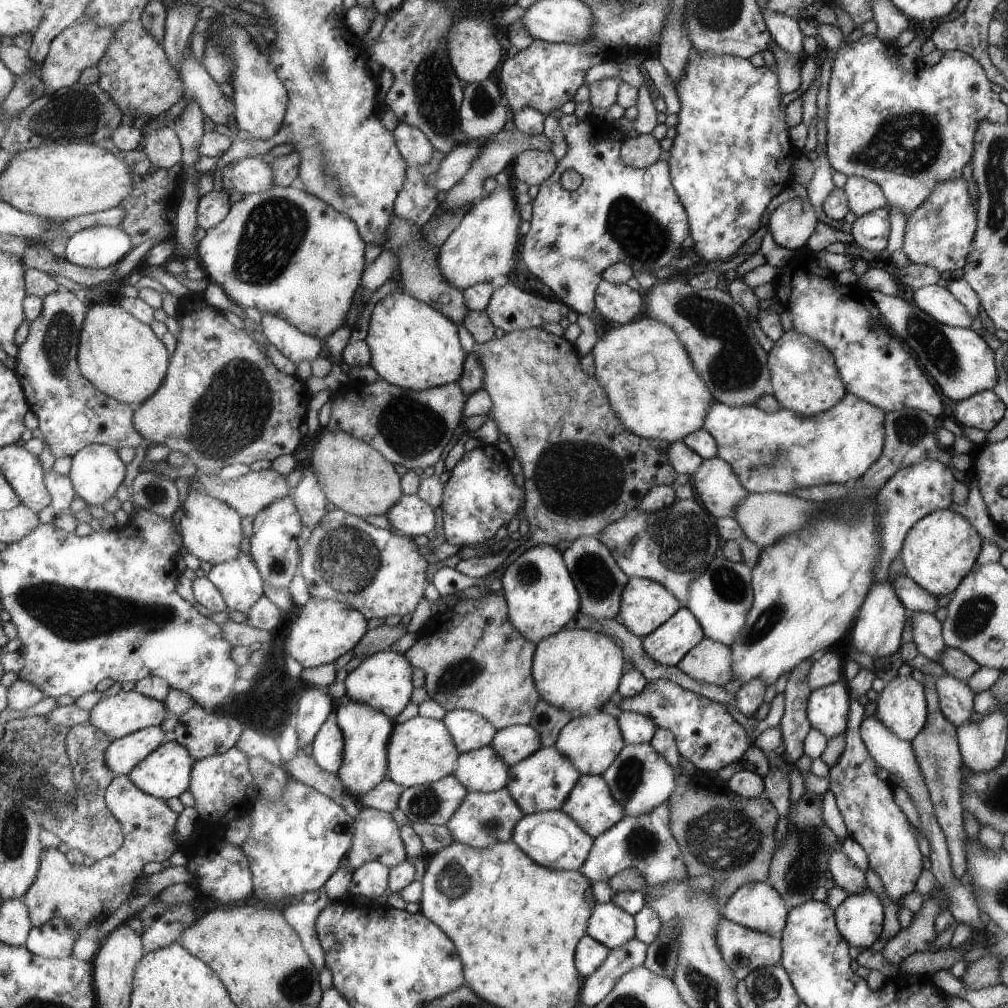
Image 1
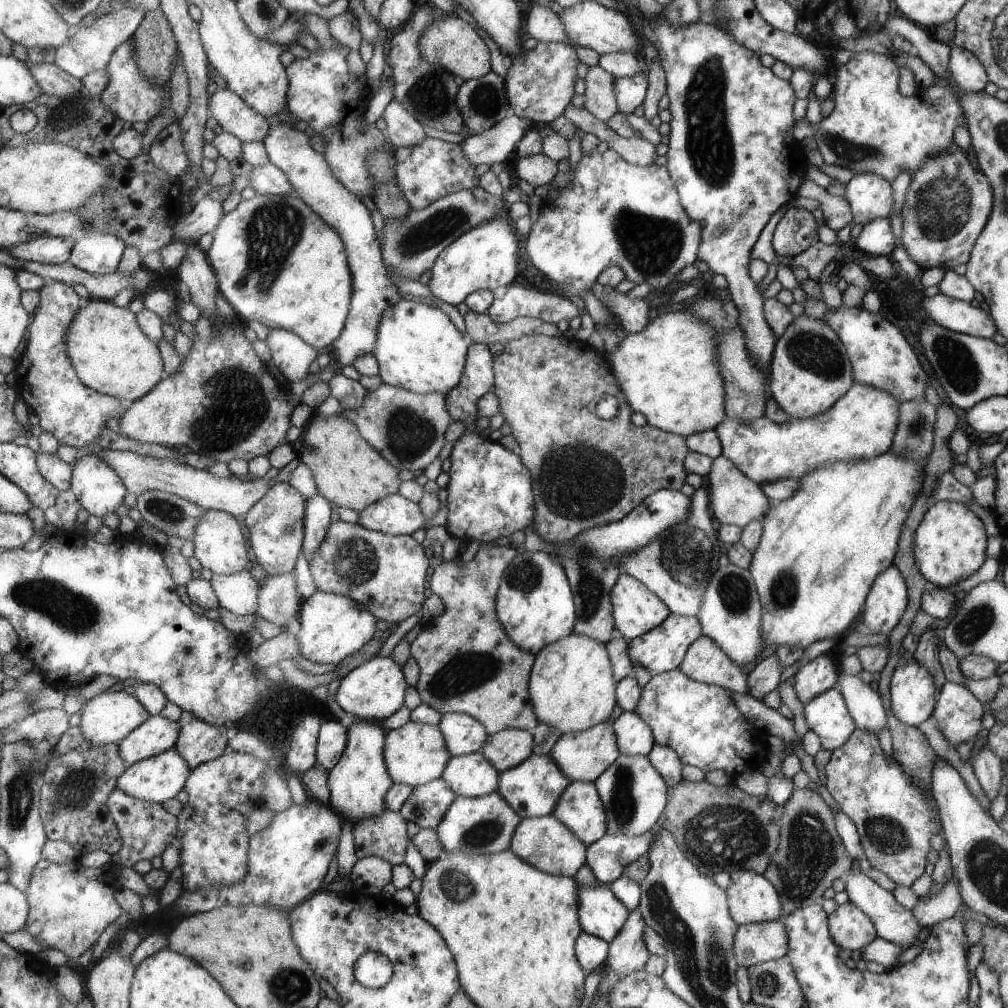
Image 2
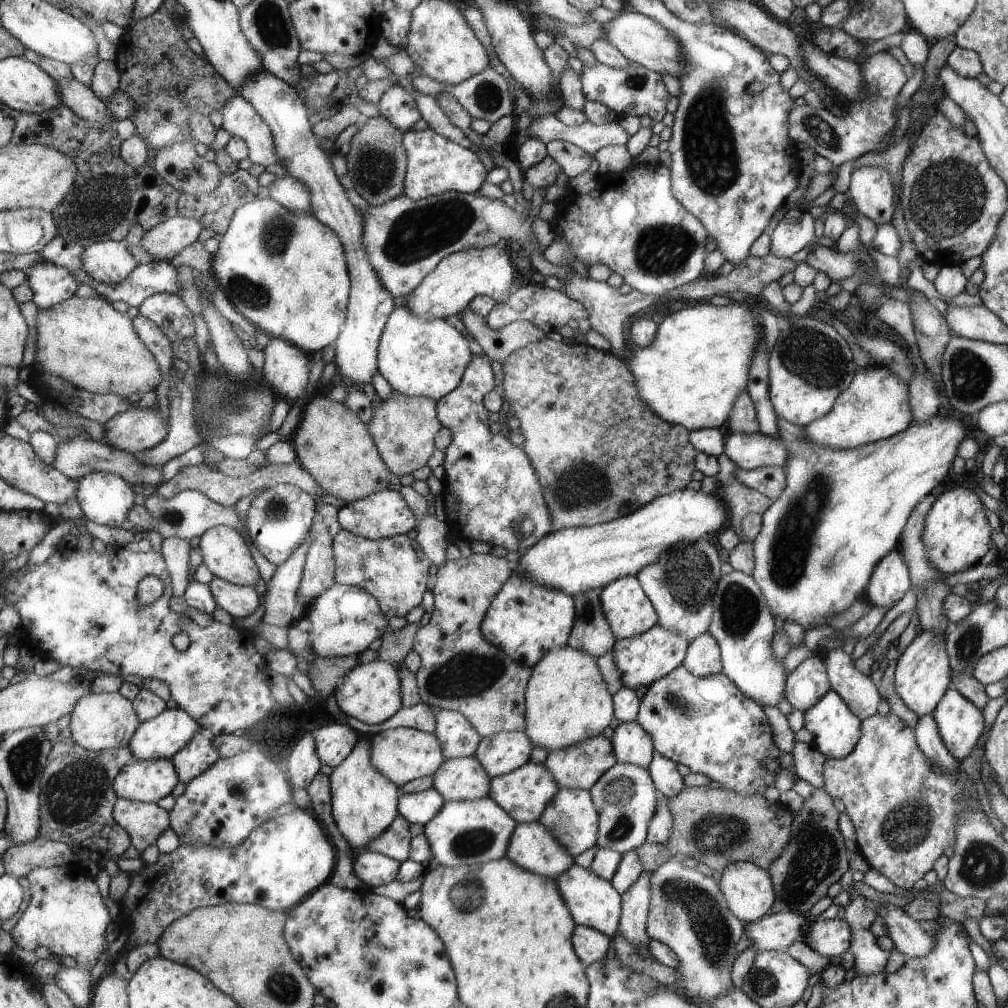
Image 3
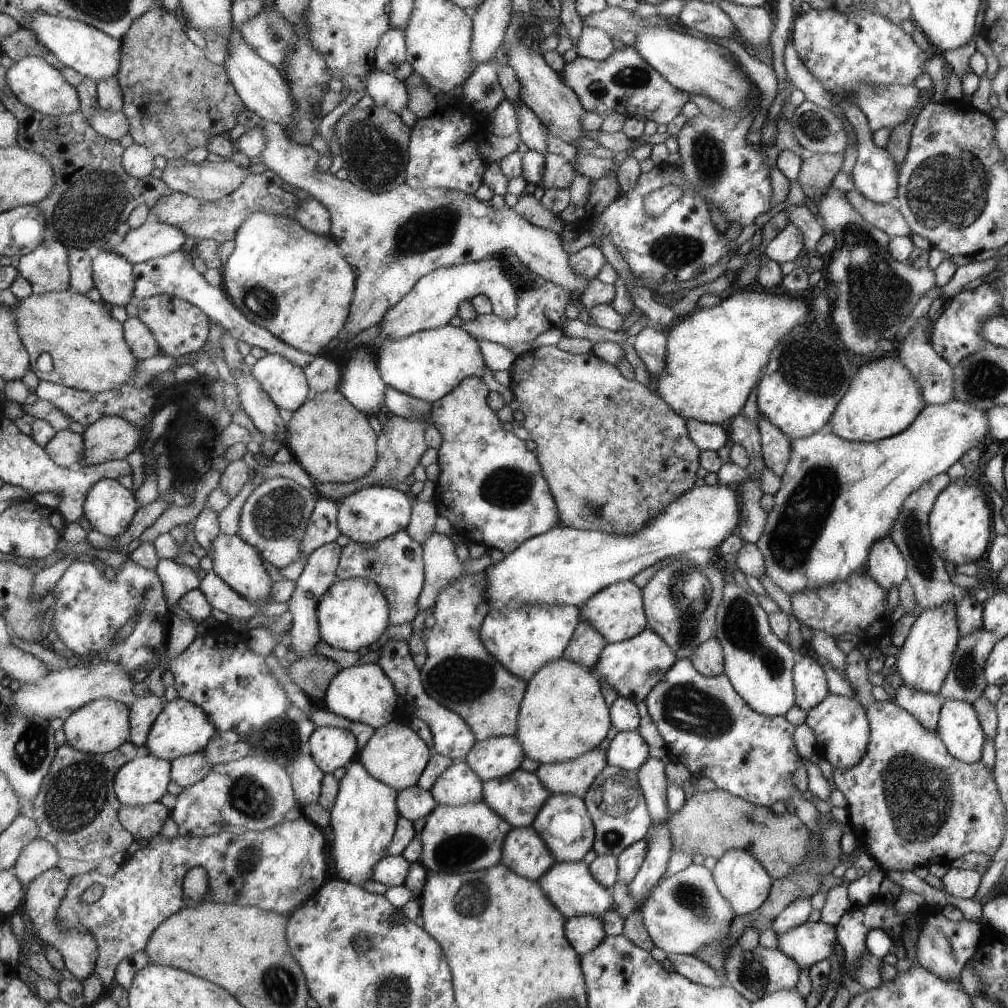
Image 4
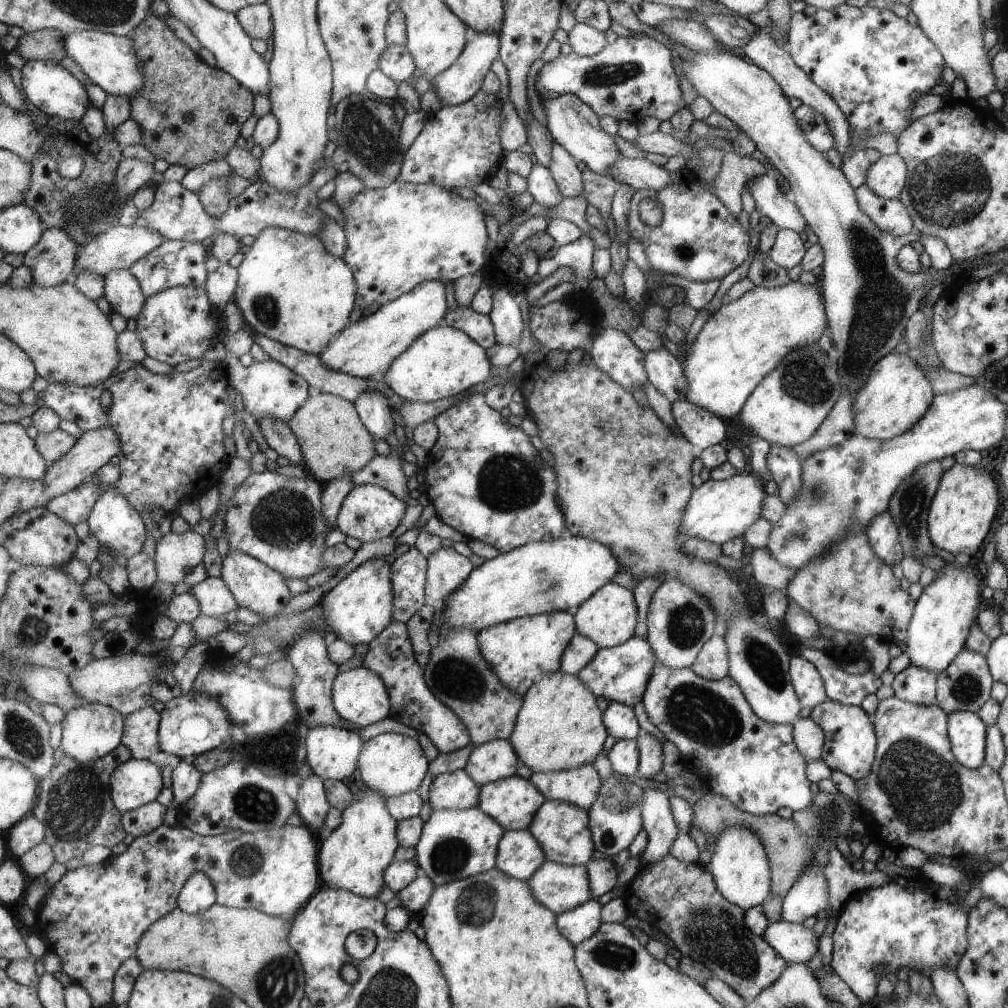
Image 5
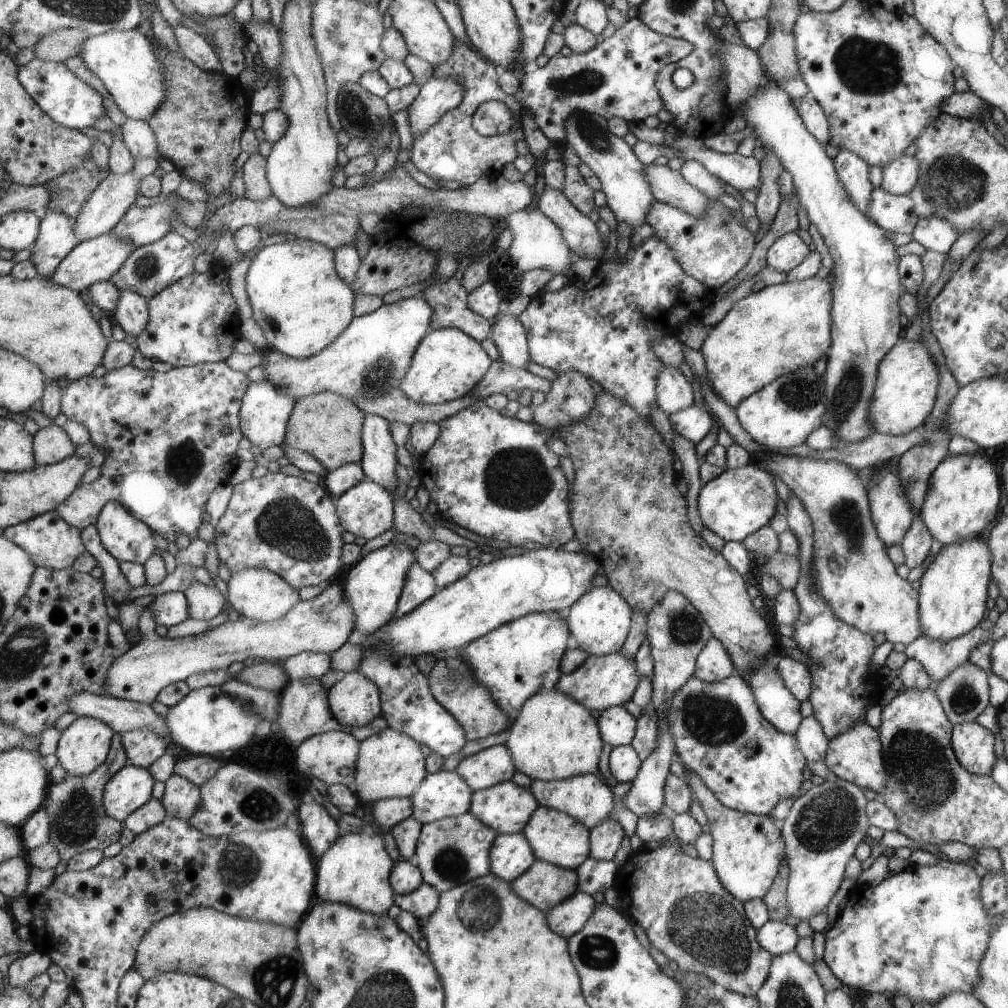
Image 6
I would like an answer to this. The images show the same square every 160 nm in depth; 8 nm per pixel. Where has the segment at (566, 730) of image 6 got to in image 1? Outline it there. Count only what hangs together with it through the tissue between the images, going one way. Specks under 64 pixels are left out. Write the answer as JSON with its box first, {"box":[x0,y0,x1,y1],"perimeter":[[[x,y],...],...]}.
{"box":[532,629,624,718],"perimeter":[[[562,629],[556,634],[539,640],[535,645],[535,655],[532,657],[532,678],[536,683],[540,700],[545,700],[569,712],[573,718],[583,716],[587,712],[601,711],[601,706],[611,698],[611,694],[618,690],[617,682],[620,682],[621,666],[624,655],[609,635],[594,632],[588,629]]]}

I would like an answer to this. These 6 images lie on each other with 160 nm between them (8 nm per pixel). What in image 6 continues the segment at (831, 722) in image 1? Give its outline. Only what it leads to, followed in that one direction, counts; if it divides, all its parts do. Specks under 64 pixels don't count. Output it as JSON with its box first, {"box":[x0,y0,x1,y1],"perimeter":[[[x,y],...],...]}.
{"box":[823,723,889,794],"perimeter":[[[866,723],[857,724],[856,727],[845,731],[843,735],[830,740],[823,761],[835,778],[845,779],[856,784],[860,789],[867,788],[877,794],[886,790],[889,776],[885,770],[880,735]]]}

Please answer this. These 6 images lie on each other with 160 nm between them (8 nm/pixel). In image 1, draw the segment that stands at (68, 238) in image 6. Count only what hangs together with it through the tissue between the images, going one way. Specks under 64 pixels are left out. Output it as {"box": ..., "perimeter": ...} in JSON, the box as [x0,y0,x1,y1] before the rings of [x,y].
{"box":[16,289,144,458],"perimeter":[[[61,289],[44,298],[44,309],[41,316],[30,323],[27,340],[21,345],[16,356],[16,376],[20,377],[31,411],[39,420],[45,442],[50,444],[51,452],[61,458],[75,457],[80,450],[89,445],[111,445],[113,448],[131,446],[137,448],[143,444],[144,436],[134,423],[136,409],[130,404],[121,402],[96,387],[80,369],[78,352],[80,338],[89,307],[80,293]]]}

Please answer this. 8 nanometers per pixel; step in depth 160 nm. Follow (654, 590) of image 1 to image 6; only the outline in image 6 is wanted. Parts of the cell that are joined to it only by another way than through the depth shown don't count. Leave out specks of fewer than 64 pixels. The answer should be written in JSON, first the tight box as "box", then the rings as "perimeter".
{"box":[566,587,633,656],"perimeter":[[[596,587],[584,592],[569,607],[566,623],[570,637],[576,640],[578,648],[588,655],[605,656],[618,652],[629,632],[630,618],[633,610],[627,601],[611,587]]]}

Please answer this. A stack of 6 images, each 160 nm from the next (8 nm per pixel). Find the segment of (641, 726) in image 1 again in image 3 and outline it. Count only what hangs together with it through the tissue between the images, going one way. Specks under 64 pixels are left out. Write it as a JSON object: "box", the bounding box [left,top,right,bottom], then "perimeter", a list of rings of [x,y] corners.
{"box":[610,720,655,768],"perimeter":[[[636,720],[619,723],[613,730],[610,740],[617,761],[641,768],[647,768],[652,762],[655,754],[652,737],[641,728]]]}

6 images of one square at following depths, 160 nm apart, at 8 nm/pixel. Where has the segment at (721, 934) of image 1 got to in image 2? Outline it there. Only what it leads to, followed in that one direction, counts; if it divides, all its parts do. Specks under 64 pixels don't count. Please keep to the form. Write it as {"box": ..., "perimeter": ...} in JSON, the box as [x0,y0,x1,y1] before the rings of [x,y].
{"box":[733,914,788,966],"perimeter":[[[785,914],[775,920],[737,926],[733,935],[737,966],[748,966],[778,959],[788,952],[788,933],[783,922]]]}

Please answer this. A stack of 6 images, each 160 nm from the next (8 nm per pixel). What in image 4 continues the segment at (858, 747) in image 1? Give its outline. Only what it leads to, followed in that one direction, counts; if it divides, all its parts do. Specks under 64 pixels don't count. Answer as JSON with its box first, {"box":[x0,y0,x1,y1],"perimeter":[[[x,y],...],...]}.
{"box":[830,701,1007,874],"perimeter":[[[872,701],[866,708],[870,726],[865,755],[855,767],[835,767],[830,782],[846,800],[847,824],[864,844],[865,852],[885,874],[911,871],[931,864],[949,864],[967,852],[992,856],[1001,844],[1007,822],[1003,801],[991,768],[981,761],[962,763],[948,752],[935,729],[928,729],[909,711],[889,701]]]}

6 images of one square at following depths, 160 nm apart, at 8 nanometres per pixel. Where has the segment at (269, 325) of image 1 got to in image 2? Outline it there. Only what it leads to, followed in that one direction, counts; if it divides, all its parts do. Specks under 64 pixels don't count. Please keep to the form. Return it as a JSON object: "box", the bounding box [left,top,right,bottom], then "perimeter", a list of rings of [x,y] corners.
{"box":[266,328,320,384],"perimeter":[[[286,328],[270,329],[266,344],[271,350],[271,362],[285,376],[286,384],[309,376],[311,364],[320,354],[312,344]]]}

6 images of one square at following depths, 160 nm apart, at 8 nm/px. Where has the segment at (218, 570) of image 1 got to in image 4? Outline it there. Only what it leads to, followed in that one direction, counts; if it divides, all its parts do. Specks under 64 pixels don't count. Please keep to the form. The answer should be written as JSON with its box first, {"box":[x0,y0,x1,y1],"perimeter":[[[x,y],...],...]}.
{"box":[200,569,291,620],"perimeter":[[[214,569],[204,574],[200,589],[208,596],[213,607],[227,613],[229,616],[247,618],[248,620],[258,614],[279,616],[282,612],[290,610],[291,598],[286,603],[258,605],[251,602],[232,586],[229,586]]]}

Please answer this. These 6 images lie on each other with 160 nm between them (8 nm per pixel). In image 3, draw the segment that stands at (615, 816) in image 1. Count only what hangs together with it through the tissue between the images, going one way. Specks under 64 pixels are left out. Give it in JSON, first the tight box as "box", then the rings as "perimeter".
{"box":[539,789,599,857],"perimeter":[[[560,789],[553,796],[548,806],[541,812],[539,821],[545,825],[553,837],[568,850],[572,857],[595,846],[596,832],[598,827],[599,813],[592,803],[592,797],[586,790],[581,789]]]}

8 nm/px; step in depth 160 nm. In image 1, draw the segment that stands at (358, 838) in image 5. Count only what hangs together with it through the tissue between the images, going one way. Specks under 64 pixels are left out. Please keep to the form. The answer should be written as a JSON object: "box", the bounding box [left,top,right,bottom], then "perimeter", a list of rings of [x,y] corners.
{"box":[335,699,395,799],"perimeter":[[[343,699],[335,707],[338,723],[345,737],[345,764],[338,772],[346,790],[357,799],[361,794],[371,792],[388,777],[389,745],[392,739],[395,721],[359,700]]]}

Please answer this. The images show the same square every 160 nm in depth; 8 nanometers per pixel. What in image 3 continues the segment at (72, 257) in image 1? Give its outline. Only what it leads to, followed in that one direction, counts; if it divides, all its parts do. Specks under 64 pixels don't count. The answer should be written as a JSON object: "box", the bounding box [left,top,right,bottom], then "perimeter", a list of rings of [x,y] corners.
{"box":[85,240,141,287],"perimeter":[[[126,240],[97,241],[85,249],[85,271],[98,283],[116,287],[124,282],[141,262],[129,252]]]}

